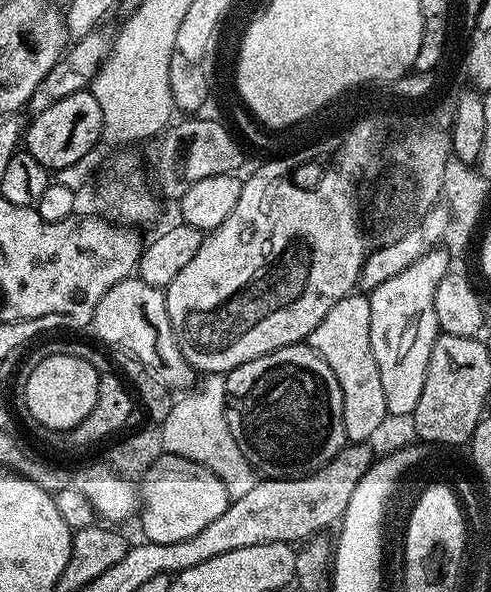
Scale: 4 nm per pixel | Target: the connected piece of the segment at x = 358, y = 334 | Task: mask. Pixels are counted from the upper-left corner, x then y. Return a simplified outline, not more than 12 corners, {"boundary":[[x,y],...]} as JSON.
{"boundary":[[351,293],[308,346],[336,373],[344,433],[370,441],[388,419],[369,298]]}

